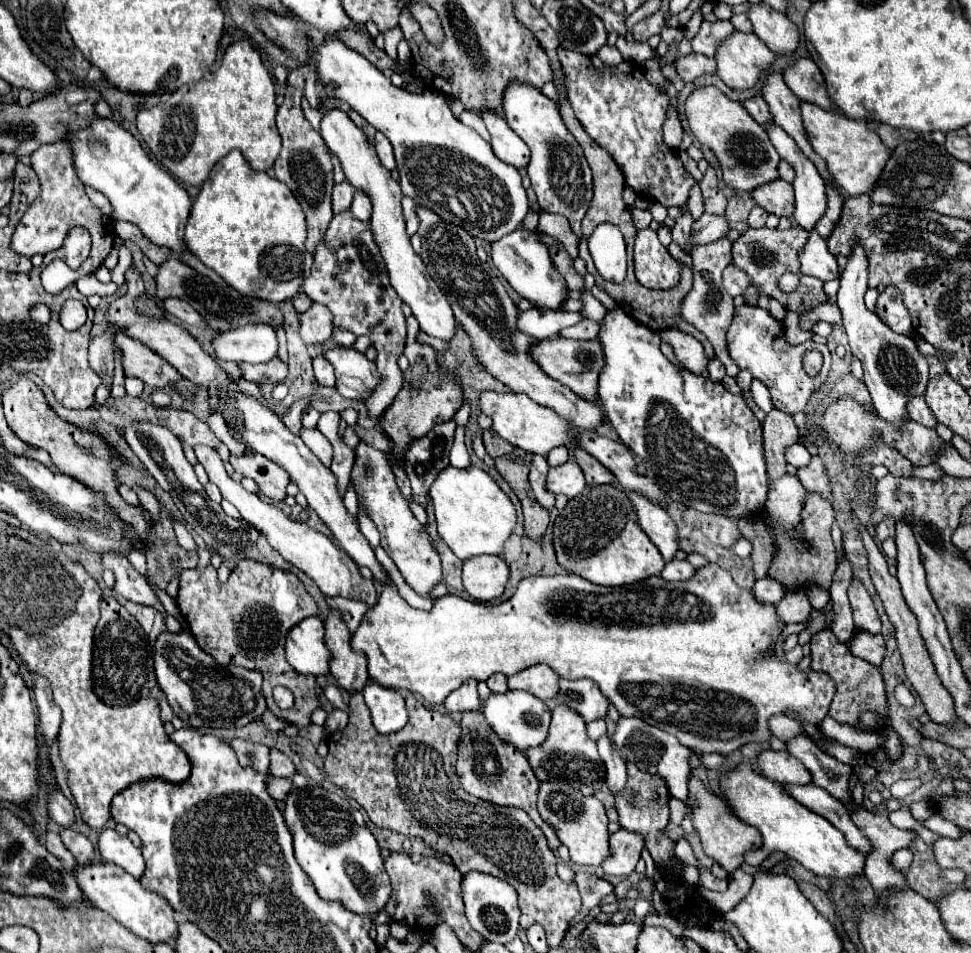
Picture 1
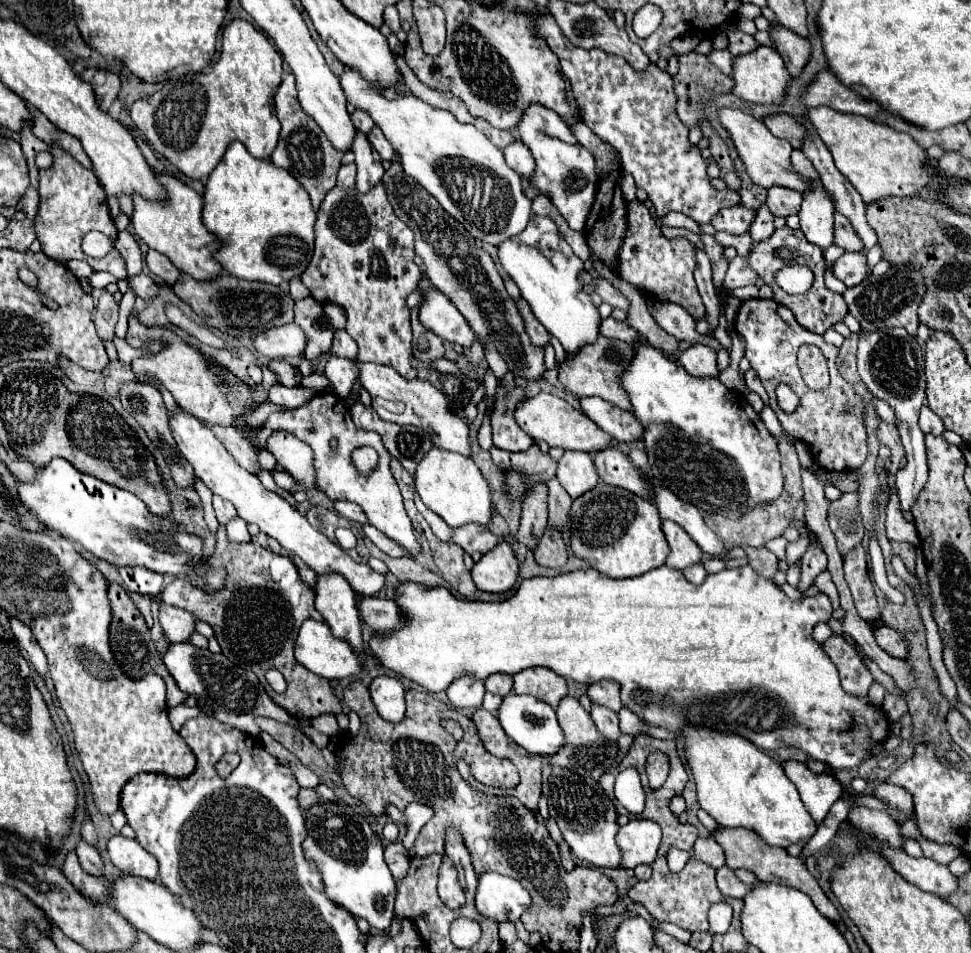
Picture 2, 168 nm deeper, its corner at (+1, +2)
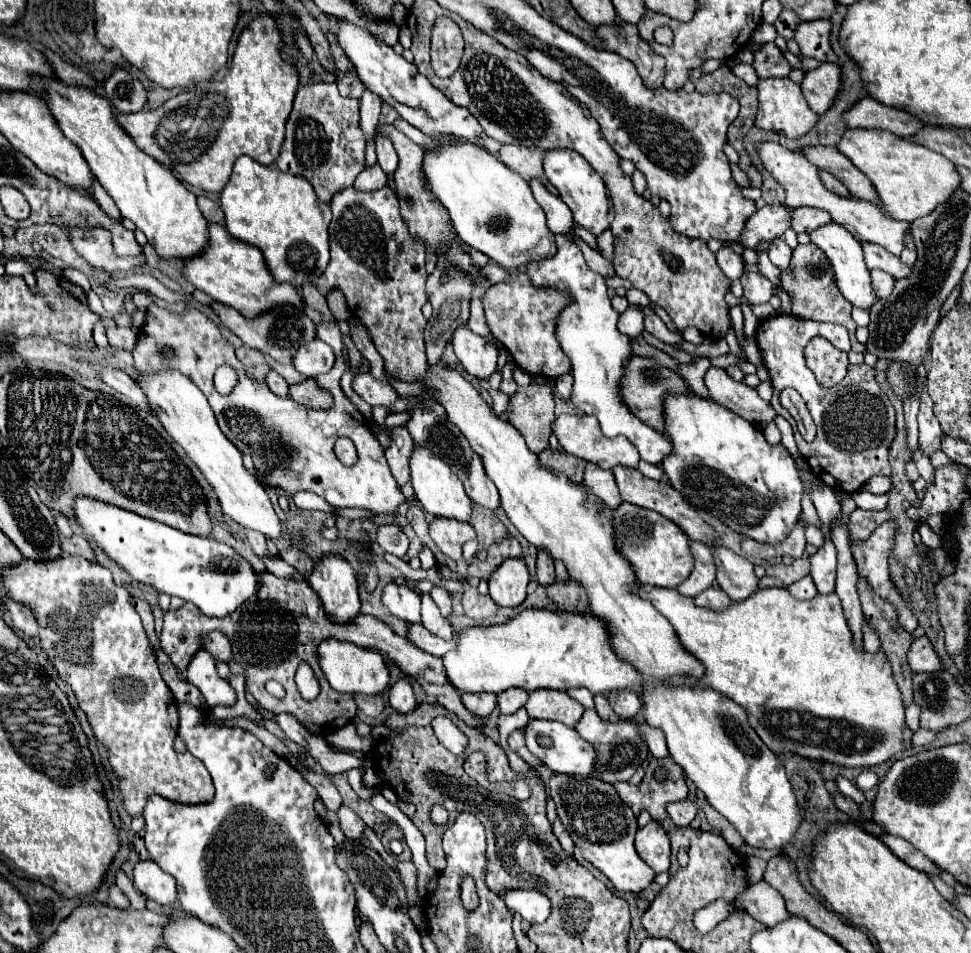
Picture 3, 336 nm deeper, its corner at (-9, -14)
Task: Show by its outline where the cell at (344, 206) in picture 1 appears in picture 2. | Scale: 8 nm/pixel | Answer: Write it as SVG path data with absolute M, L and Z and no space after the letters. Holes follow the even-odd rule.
M354 164L340 166L340 170L338 170L338 186L350 188L354 184L356 184L356 168L354 168Z

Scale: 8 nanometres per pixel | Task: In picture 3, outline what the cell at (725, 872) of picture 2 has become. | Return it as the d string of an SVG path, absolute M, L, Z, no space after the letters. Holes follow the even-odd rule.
M764 880L746 888L746 892L738 894L734 906L736 910L744 910L746 914L750 914L752 918L760 920L766 926L772 926L788 918L788 910L784 906L782 896Z

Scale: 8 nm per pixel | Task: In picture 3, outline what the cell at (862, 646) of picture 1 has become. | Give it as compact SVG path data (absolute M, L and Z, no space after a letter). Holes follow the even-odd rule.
M926 636L916 638L908 650L906 662L914 674L918 672L936 672L940 670L940 660Z

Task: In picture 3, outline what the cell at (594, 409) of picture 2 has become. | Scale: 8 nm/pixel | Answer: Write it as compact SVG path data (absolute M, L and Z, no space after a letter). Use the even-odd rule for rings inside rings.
M554 234L556 248L558 252L552 258L538 260L526 264L526 274L530 282L544 290L552 288L570 298L570 302L560 310L556 318L556 338L564 350L564 354L572 362L572 376L574 376L574 390L570 400L574 402L576 408L580 408L584 414L596 416L600 430L604 436L614 438L614 436L624 436L628 438L640 452L640 458L650 464L660 464L664 456L670 452L670 444L664 434L652 430L650 426L642 424L634 416L630 416L628 408L624 408L618 392L618 382L622 376L622 368L632 356L628 336L620 334L616 328L618 314L610 306L610 300L606 296L606 286L600 274L592 272L586 262L582 252L566 240L566 236Z

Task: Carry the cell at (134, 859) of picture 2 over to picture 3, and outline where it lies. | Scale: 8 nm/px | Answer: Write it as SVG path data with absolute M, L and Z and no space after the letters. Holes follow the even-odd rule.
M140 860L134 864L134 886L146 898L152 898L162 906L170 906L176 900L174 878L160 870L152 860Z

